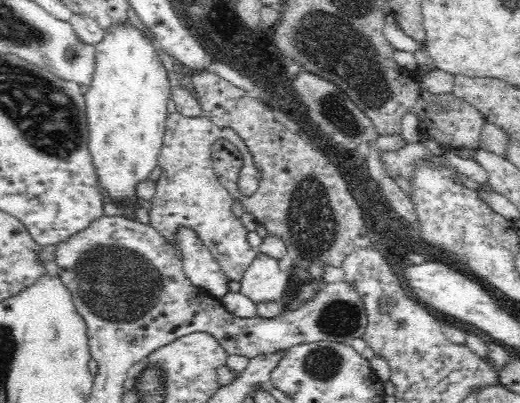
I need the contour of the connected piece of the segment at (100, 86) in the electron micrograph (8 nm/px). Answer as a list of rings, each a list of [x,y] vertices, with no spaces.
[[[128,21],[113,25],[106,31],[105,37],[93,46],[95,63],[91,87],[84,89],[85,115],[88,131],[87,151],[92,157],[92,164],[98,184],[105,189],[109,199],[121,207],[129,205],[136,196],[135,187],[145,181],[158,166],[158,155],[164,142],[164,122],[171,111],[171,91],[178,81],[165,71],[159,54],[155,51],[152,39],[138,30]]]

